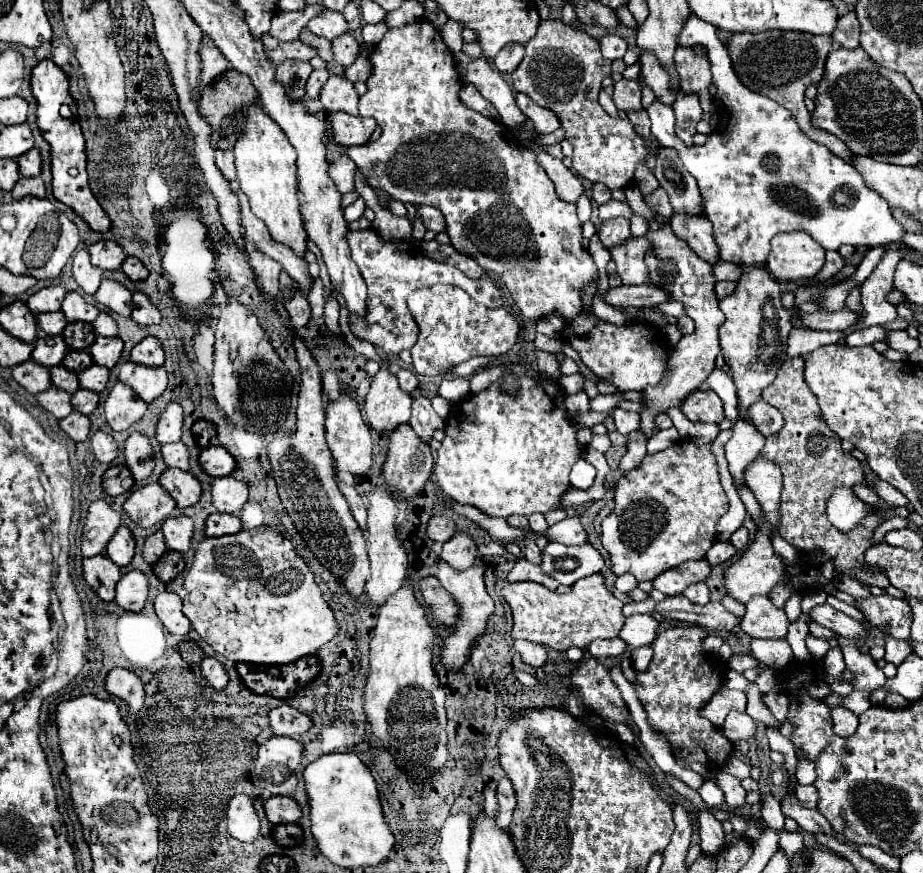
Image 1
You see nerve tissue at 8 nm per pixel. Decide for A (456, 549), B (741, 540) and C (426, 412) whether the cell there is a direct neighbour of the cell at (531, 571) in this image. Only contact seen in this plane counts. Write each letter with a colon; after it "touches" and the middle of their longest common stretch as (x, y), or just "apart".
A: apart
B: apart
C: apart

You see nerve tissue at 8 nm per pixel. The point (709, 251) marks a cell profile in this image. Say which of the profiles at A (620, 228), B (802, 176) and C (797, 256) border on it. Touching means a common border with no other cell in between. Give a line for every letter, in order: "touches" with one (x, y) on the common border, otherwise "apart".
A: apart
B: touches (712, 233)
C: apart

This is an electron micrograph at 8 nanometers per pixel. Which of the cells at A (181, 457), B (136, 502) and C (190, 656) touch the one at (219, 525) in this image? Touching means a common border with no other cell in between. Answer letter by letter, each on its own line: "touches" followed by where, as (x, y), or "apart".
A: apart
B: apart
C: apart

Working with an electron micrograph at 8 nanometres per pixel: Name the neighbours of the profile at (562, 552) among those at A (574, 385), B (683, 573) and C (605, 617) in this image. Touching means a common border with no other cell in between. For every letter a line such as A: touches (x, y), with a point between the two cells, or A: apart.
A: apart
B: apart
C: touches (584, 577)

